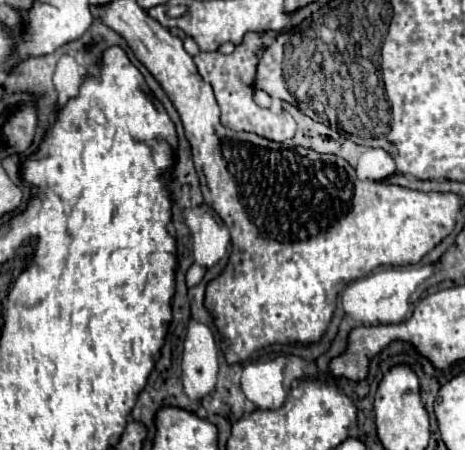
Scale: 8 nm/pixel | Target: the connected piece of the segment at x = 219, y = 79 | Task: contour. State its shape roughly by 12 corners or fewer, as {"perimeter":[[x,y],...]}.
{"perimeter":[[246,34],[228,56],[194,56],[212,86],[222,124],[284,142],[288,112],[260,108],[254,94],[262,38]]}

